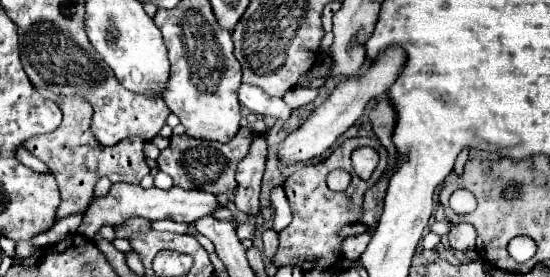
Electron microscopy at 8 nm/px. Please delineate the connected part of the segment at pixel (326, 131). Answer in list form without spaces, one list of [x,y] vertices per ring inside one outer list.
[[[389,48],[387,52],[383,52],[375,64],[369,66],[369,70],[365,74],[361,74],[359,78],[349,78],[347,82],[339,82],[339,86],[331,92],[331,100],[327,98],[317,112],[311,114],[311,118],[293,134],[289,134],[283,144],[281,144],[281,158],[285,164],[291,162],[299,162],[299,160],[307,160],[313,156],[319,156],[321,152],[325,152],[349,126],[353,126],[357,122],[357,118],[363,114],[365,104],[371,98],[383,98],[387,88],[393,84],[393,80],[397,78],[397,72],[401,70],[401,64],[405,62],[405,52],[401,48]]]

